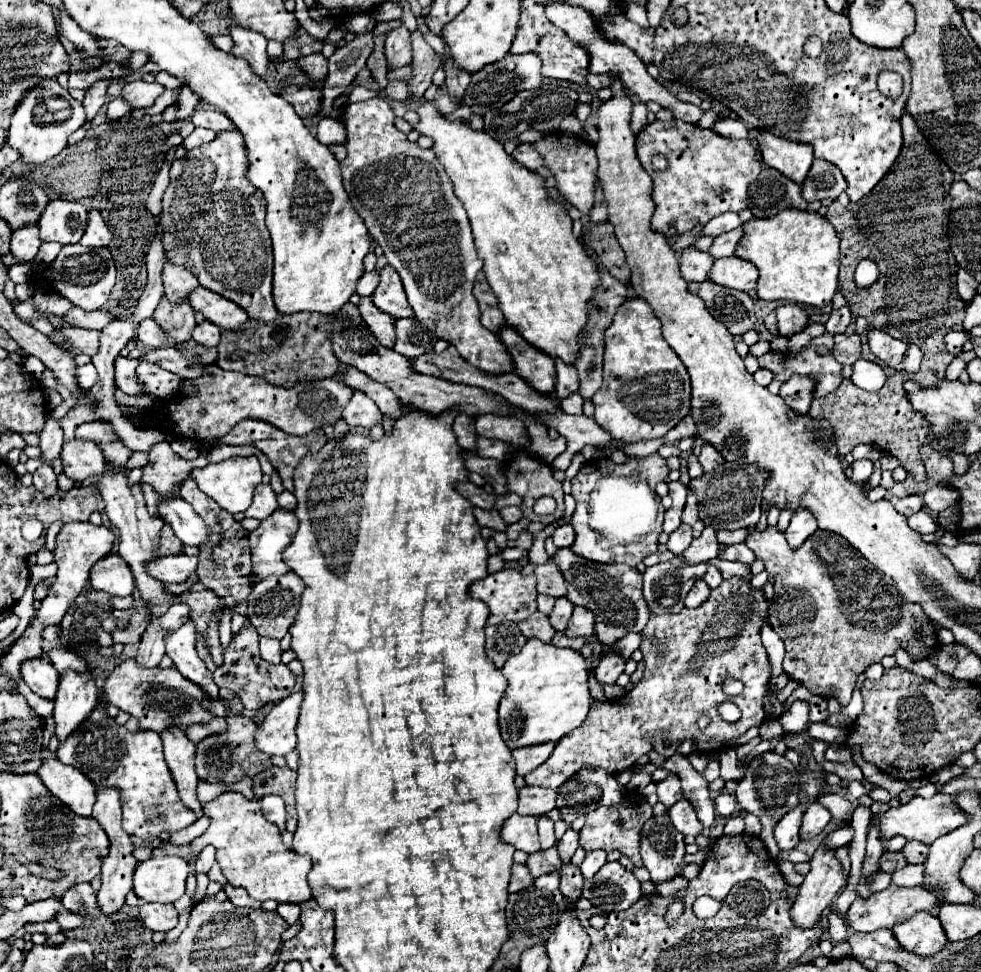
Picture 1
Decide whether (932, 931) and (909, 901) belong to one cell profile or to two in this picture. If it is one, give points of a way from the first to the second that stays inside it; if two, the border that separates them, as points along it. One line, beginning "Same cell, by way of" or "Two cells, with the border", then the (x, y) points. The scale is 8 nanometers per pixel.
Two cells, with the border (892, 930), (896, 926), (896, 923), (901, 922), (901, 920), (906, 920), (907, 918), (910, 918), (912, 915), (917, 914), (917, 912), (934, 911)

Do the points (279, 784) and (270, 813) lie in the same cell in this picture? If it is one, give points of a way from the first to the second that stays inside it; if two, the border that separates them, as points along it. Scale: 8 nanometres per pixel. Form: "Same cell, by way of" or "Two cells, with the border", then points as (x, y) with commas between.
Two cells, with the border (257, 798), (263, 797), (264, 795), (274, 794), (280, 796), (284, 800), (287, 813), (285, 830)

